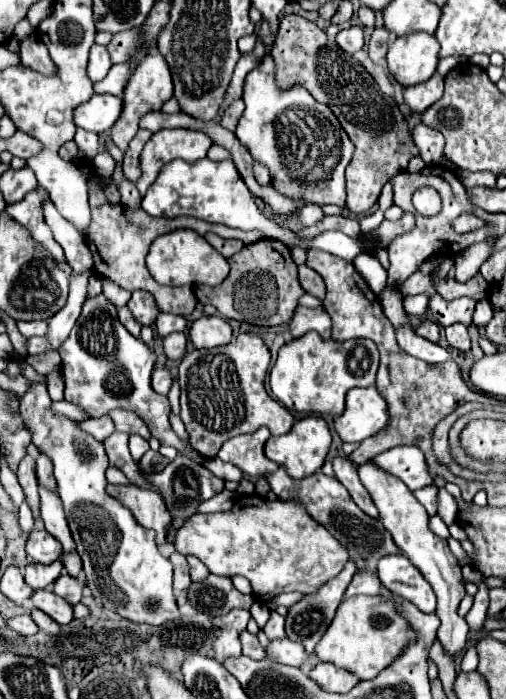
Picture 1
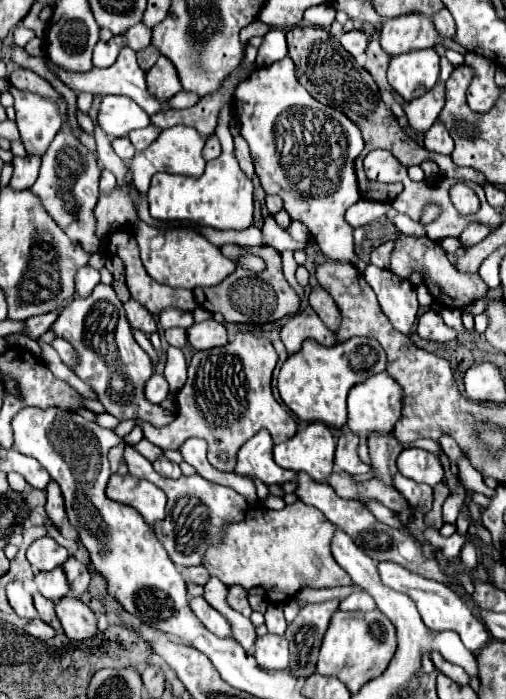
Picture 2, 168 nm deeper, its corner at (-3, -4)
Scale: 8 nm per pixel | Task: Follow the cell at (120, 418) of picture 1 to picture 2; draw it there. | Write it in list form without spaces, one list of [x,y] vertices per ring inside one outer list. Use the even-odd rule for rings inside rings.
[[[237,332],[235,340],[225,344],[225,346],[217,346],[217,348],[209,348],[209,350],[201,350],[193,354],[193,360],[189,364],[189,376],[185,386],[177,392],[175,396],[175,404],[177,404],[177,416],[171,424],[163,426],[163,428],[155,428],[148,422],[139,422],[139,426],[145,432],[145,438],[149,442],[153,442],[155,446],[163,448],[163,450],[177,450],[181,448],[181,444],[189,438],[189,436],[199,436],[205,438],[209,444],[209,452],[207,452],[207,460],[223,472],[233,472],[235,470],[235,460],[237,460],[237,452],[239,448],[253,438],[261,428],[267,428],[273,442],[281,444],[289,438],[295,436],[297,432],[297,422],[293,420],[293,416],[273,398],[271,392],[271,378],[273,378],[273,370],[277,366],[277,352],[273,348],[273,344],[267,338],[257,338],[251,332]],[[219,452],[227,452],[229,460],[221,462],[219,460]]]

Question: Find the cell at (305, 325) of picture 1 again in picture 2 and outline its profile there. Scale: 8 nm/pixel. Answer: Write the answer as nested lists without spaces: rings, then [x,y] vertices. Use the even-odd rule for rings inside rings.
[[[307,306],[305,310],[291,316],[285,322],[285,326],[281,328],[281,342],[285,344],[289,354],[299,352],[303,340],[307,340],[307,338],[313,338],[323,346],[333,346],[337,342],[333,332],[321,322],[321,318],[315,314],[315,310],[311,306]]]

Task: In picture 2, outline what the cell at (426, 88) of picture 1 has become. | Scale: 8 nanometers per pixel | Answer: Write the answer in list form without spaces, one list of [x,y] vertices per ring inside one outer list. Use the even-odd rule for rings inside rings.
[[[437,84],[435,88],[431,88],[431,92],[427,92],[427,96],[421,96],[419,100],[405,106],[409,126],[415,132],[427,132],[437,122],[443,106],[445,106],[445,86]]]

